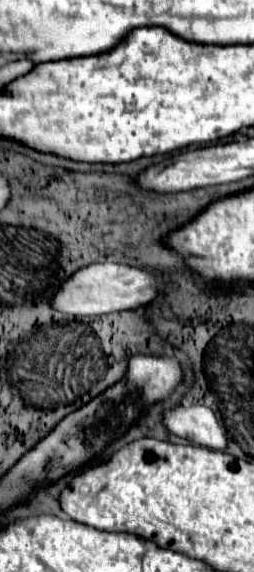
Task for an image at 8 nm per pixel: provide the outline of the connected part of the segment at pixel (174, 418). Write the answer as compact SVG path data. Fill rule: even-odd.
M181 405L165 413L163 423L167 429L183 439L189 439L195 445L225 451L227 449L227 429L221 419L215 417L215 411L203 405Z

